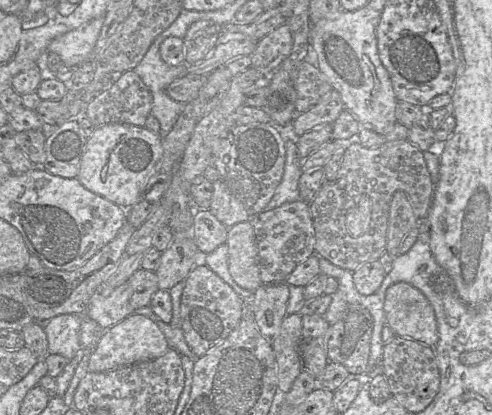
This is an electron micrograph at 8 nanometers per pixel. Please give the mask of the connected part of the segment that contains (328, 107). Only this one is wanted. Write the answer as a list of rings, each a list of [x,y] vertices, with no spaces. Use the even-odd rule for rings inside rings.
[[[332,89],[320,102],[306,112],[297,114],[293,121],[294,131],[298,137],[322,125],[333,124],[344,109],[339,93]]]

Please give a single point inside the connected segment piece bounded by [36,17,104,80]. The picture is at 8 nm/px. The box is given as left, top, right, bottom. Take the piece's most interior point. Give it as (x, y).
(75, 47)

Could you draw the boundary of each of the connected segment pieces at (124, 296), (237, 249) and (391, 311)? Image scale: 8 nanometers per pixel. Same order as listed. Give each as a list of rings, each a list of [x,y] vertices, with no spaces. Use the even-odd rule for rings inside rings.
[[[127,281],[116,287],[108,296],[94,293],[84,315],[95,321],[102,329],[109,329],[134,311]]]
[[[250,221],[228,228],[228,271],[241,288],[255,291],[262,285],[258,267],[258,249]]]
[[[406,282],[391,285],[386,291],[384,311],[387,325],[397,336],[436,346],[439,333],[435,312],[420,290]]]

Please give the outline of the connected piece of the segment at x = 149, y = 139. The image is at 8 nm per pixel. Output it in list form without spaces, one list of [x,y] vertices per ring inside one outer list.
[[[109,123],[95,127],[87,139],[77,180],[88,191],[128,210],[145,189],[153,168],[162,155],[162,136],[129,124]]]

